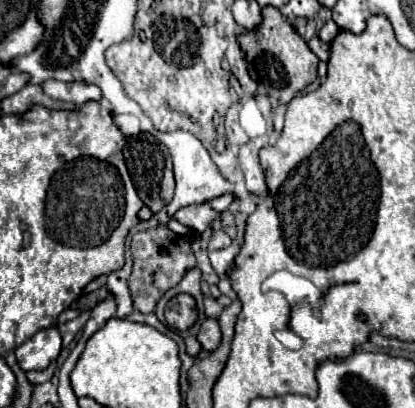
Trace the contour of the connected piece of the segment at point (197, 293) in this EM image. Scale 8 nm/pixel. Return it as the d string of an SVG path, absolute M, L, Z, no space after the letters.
M193 268L193 270L189 270L185 276L183 276L183 280L175 286L175 288L171 288L159 302L157 302L157 308L155 308L155 314L157 314L157 318L165 324L165 318L163 318L163 308L165 308L165 304L175 296L175 294L179 294L179 292L187 292L187 294L191 294L195 300L197 300L197 308L201 310L201 306L203 306L203 294L201 294L201 288L199 288L199 282L201 282L201 272L197 270L197 268Z

